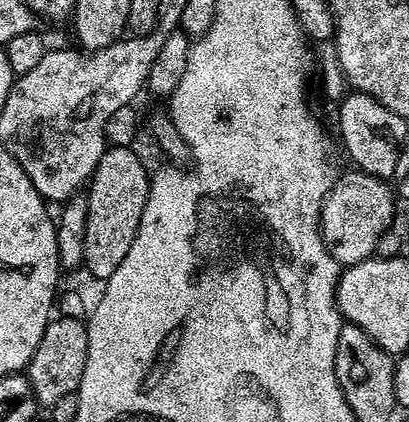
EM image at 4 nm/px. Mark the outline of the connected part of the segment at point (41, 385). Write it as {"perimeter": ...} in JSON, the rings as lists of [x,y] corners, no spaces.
{"perimeter":[[[59,315],[57,318],[51,319],[50,323],[46,325],[44,334],[40,338],[28,365],[28,379],[34,391],[35,401],[39,405],[49,406],[55,404],[60,398],[77,392],[80,386],[80,378],[84,378],[84,362],[88,362],[88,330],[86,324],[76,317]]]}

